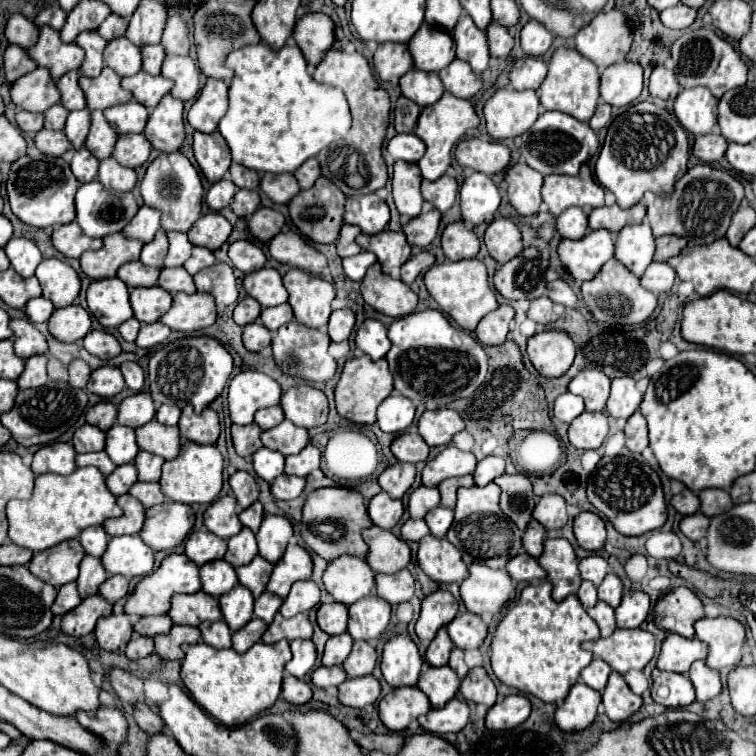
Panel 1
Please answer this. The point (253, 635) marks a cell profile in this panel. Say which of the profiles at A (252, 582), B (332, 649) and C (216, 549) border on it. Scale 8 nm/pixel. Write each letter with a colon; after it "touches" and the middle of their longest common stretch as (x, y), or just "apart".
A: apart
B: apart
C: apart

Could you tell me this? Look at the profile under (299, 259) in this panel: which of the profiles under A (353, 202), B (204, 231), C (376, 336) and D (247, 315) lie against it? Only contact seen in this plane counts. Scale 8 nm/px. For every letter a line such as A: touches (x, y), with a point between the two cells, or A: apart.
A: apart
B: apart
C: apart
D: apart

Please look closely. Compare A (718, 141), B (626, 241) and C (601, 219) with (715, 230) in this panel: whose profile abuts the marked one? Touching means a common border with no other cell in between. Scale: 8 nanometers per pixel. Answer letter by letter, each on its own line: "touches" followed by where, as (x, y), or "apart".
A: touches (708, 163)
B: touches (650, 227)
C: touches (645, 209)

